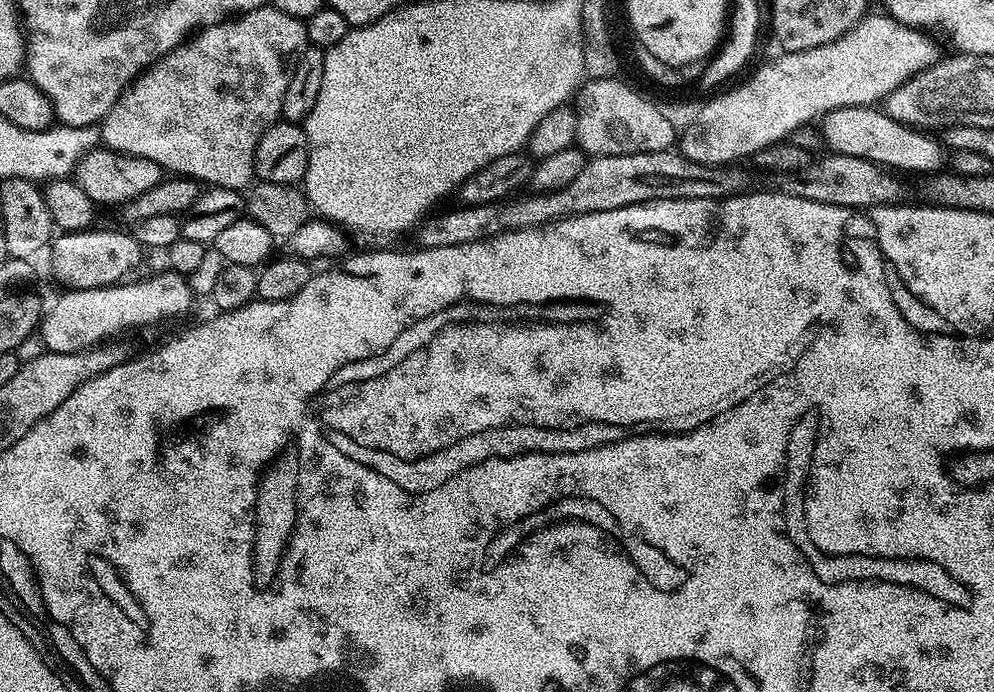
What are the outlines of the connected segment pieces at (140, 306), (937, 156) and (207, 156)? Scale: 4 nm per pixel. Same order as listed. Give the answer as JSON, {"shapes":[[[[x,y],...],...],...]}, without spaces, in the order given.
{"shapes":[[[[163,270],[157,276],[148,276],[145,280],[133,279],[131,282],[111,284],[108,288],[73,288],[64,293],[52,304],[52,309],[45,311],[38,327],[43,347],[50,352],[85,352],[116,338],[119,332],[128,332],[131,328],[144,328],[147,324],[160,324],[163,320],[172,320],[175,316],[184,316],[192,308],[194,293],[187,279],[171,270]]],[[[871,105],[835,108],[825,115],[820,122],[825,143],[834,154],[842,153],[850,157],[866,158],[876,164],[905,174],[934,174],[941,171],[947,163],[948,156],[943,143],[928,136],[929,133],[898,122],[888,116],[887,111]]],[[[271,6],[255,8],[249,12],[241,12],[222,21],[221,24],[202,28],[187,42],[178,45],[173,52],[168,52],[161,60],[157,60],[155,64],[145,68],[128,85],[124,95],[118,98],[118,102],[114,102],[114,106],[104,115],[104,119],[99,123],[103,147],[109,148],[111,152],[121,152],[124,156],[150,158],[150,162],[158,162],[158,166],[164,169],[165,173],[194,180],[204,186],[234,188],[237,190],[247,189],[254,180],[256,170],[254,154],[258,150],[258,142],[262,138],[262,134],[266,134],[268,127],[281,119],[280,111],[282,110],[282,98],[286,94],[286,86],[290,86],[290,78],[294,74],[294,66],[298,66],[298,58],[307,47],[309,47],[309,43],[305,21],[298,18],[290,18],[290,14],[282,14],[282,10]]]]}

